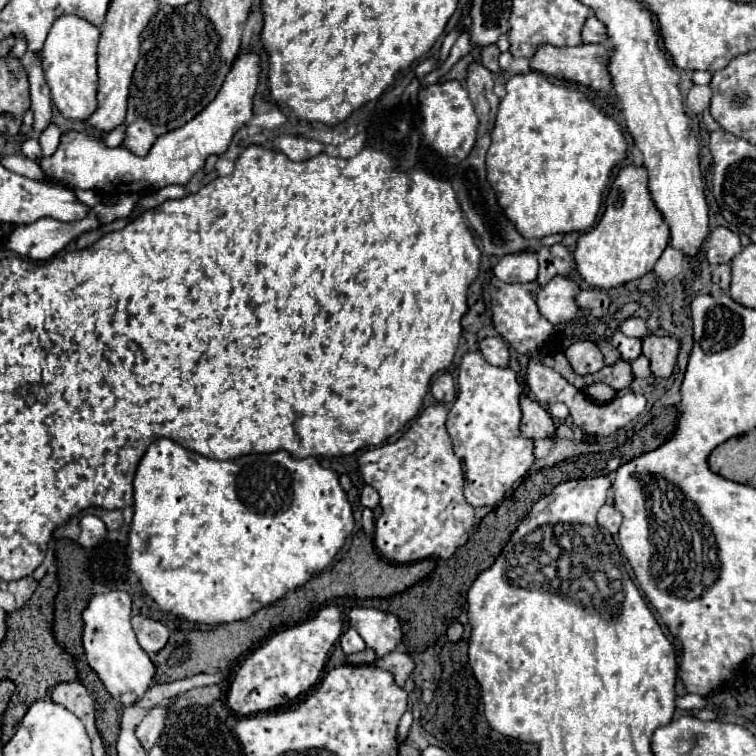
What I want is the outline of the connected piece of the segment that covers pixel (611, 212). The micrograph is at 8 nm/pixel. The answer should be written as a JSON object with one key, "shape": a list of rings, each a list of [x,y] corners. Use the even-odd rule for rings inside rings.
{"shape":[[[624,167],[610,187],[606,211],[598,225],[580,235],[574,251],[578,273],[592,289],[614,289],[648,275],[670,241],[670,229],[654,205],[644,167]]]}

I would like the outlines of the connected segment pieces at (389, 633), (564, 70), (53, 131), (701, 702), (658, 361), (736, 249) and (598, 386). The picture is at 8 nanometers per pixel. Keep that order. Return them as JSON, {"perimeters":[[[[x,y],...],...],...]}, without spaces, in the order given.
{"perimeters":[[[[352,609],[348,613],[348,623],[366,641],[366,647],[376,651],[376,657],[394,651],[402,639],[398,617],[378,609]]],[[[540,45],[534,53],[534,57],[530,59],[530,69],[550,75],[550,77],[558,77],[558,79],[568,79],[568,81],[576,81],[580,85],[588,85],[596,91],[608,93],[610,89],[610,75],[608,75],[608,59],[610,59],[610,51],[606,45],[576,45],[576,47],[554,47],[554,45]]],[[[48,125],[40,135],[40,147],[44,157],[52,157],[54,151],[58,149],[58,143],[60,143],[60,129],[56,125]]],[[[686,694],[684,696],[677,696],[675,705],[681,710],[696,711],[704,708],[706,699],[696,694]]],[[[648,335],[642,339],[642,353],[652,363],[652,375],[668,379],[676,367],[676,357],[680,351],[680,343],[674,337],[656,337]]],[[[718,227],[714,229],[708,239],[706,239],[706,259],[710,265],[722,265],[722,263],[730,263],[742,249],[740,245],[740,237],[726,229],[726,227]]],[[[594,383],[594,385],[590,385],[590,387],[586,389],[586,393],[588,393],[594,401],[600,401],[600,403],[606,403],[606,401],[610,401],[610,399],[614,397],[614,391],[612,391],[608,385],[604,385],[604,383]]]]}

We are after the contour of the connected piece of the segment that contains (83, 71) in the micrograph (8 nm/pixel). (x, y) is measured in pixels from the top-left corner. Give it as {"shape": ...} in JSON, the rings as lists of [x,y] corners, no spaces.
{"shape":[[[60,15],[48,33],[48,39],[42,49],[42,67],[46,83],[52,91],[52,101],[66,119],[84,121],[96,109],[98,41],[100,41],[100,29],[76,15]]]}

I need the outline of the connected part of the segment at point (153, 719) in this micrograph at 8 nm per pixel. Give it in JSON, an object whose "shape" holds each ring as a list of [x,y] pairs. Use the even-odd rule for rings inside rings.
{"shape":[[[154,707],[146,713],[142,723],[138,725],[138,741],[146,751],[150,751],[158,743],[166,717],[168,717],[168,707]]]}

